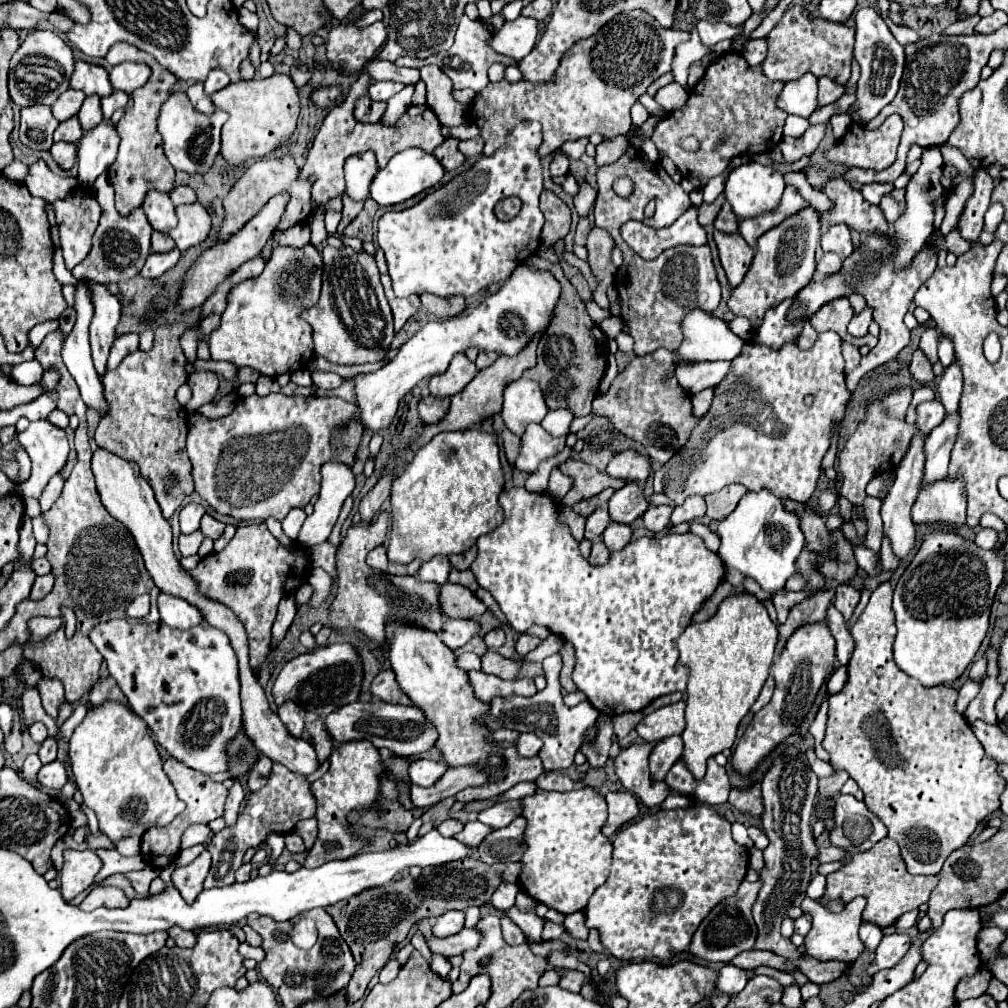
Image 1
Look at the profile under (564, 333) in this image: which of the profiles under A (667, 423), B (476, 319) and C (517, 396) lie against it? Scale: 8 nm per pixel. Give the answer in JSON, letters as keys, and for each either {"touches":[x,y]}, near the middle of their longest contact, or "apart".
{"A":{"touches":[592,403]},"B":{"touches":[559,295]},"C":{"touches":[540,389]}}

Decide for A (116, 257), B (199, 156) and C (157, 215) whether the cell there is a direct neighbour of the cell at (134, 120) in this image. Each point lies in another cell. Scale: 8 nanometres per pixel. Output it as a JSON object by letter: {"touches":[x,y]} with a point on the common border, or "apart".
{"A":{"touches":[114,199]},"B":{"touches":[162,136]},"C":{"touches":[152,190]}}

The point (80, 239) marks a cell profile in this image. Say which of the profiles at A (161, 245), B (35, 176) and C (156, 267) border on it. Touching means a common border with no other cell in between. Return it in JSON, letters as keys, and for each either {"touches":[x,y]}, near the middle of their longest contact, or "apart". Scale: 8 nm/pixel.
{"A":"apart","B":{"touches":[66,194]},"C":"apart"}

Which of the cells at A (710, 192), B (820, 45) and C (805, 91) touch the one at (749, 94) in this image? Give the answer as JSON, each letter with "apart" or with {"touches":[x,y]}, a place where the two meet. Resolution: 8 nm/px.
{"A":{"touches":[712,178]},"B":{"touches":[770,78]},"C":{"touches":[778,98]}}

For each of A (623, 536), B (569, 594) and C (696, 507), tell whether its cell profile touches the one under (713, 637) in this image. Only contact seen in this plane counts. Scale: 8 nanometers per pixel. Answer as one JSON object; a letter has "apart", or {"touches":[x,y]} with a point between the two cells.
{"A":"apart","B":{"touches":[679,657]},"C":"apart"}

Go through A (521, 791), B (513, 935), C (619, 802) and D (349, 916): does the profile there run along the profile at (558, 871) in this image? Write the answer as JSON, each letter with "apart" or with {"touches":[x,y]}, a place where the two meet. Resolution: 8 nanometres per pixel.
{"A":{"touches":[530,795]},"B":"apart","C":{"touches":[606,819]},"D":{"touches":[521,871]}}

